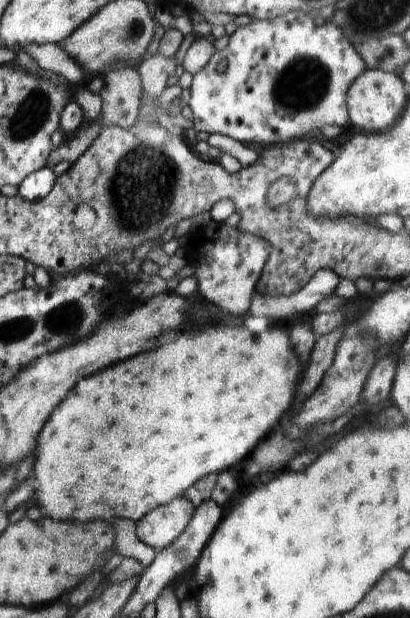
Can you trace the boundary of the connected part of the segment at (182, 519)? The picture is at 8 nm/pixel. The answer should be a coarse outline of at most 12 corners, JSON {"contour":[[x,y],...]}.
{"contour":[[184,496],[136,524],[140,542],[161,551],[186,530],[195,507]]}

